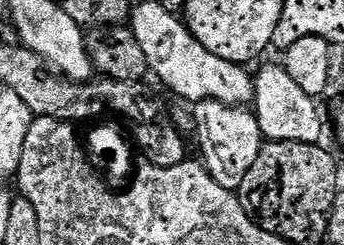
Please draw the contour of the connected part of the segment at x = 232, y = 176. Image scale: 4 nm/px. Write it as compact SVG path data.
M205 100L194 106L193 125L199 128L199 149L203 152L202 164L206 165L209 175L221 187L232 191L249 175L249 167L257 163L257 155L265 143L259 121L250 108L226 105L220 101Z

